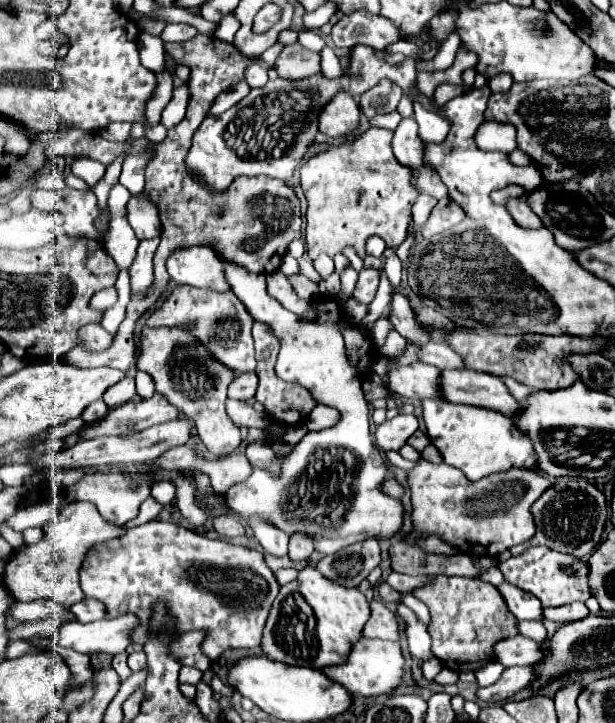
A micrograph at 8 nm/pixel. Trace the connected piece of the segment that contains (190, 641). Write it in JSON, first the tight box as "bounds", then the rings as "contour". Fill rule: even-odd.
{"bounds":[170,632,210,670],"contour":[[[184,632],[170,644],[170,656],[176,658],[184,666],[194,666],[198,670],[208,670],[210,660],[200,652],[200,640],[204,632]]]}

